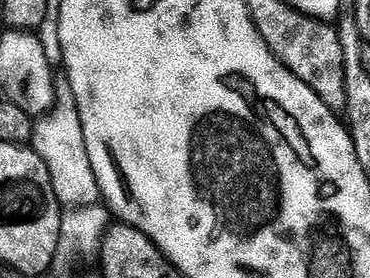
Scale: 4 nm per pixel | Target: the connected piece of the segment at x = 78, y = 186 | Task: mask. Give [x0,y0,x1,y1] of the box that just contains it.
[32,116,102,212]

